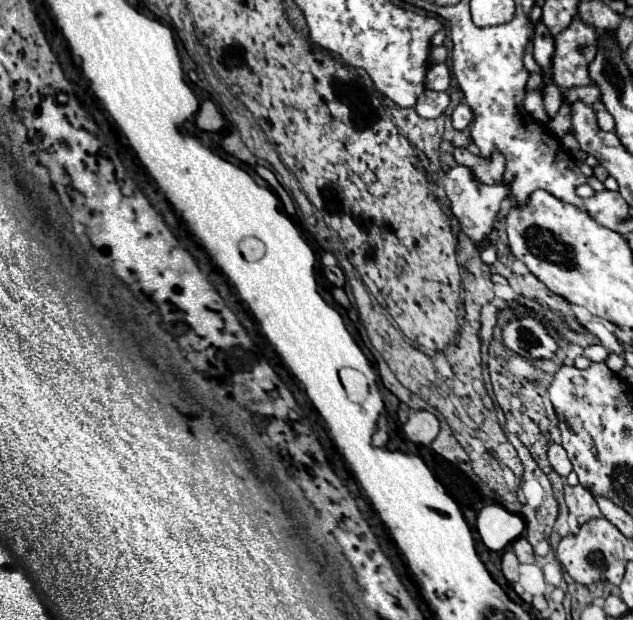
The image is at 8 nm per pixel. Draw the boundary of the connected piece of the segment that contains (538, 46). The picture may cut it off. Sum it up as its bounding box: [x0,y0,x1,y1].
[533,20,555,70]

